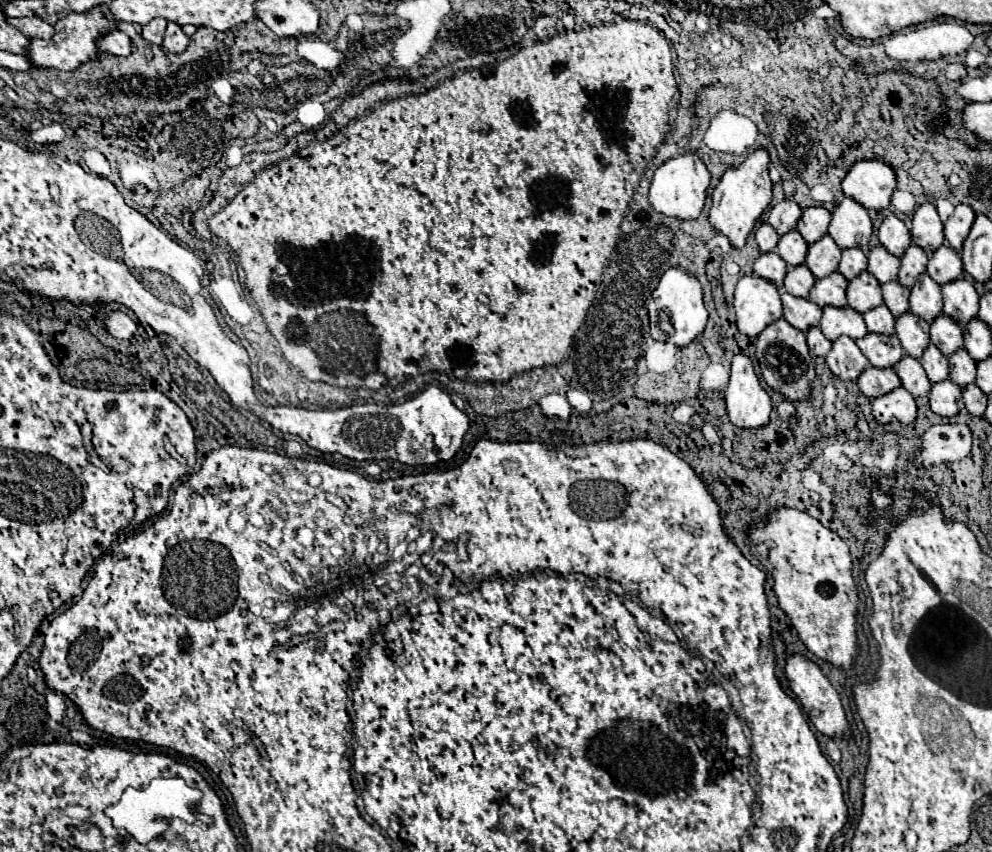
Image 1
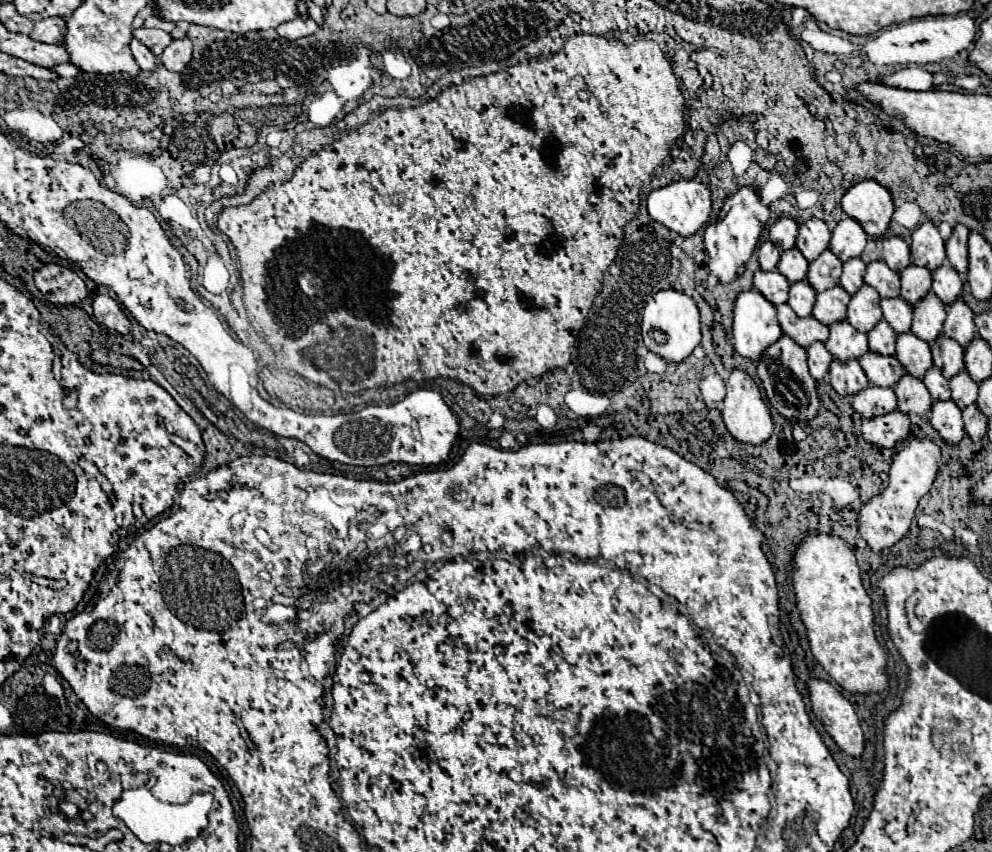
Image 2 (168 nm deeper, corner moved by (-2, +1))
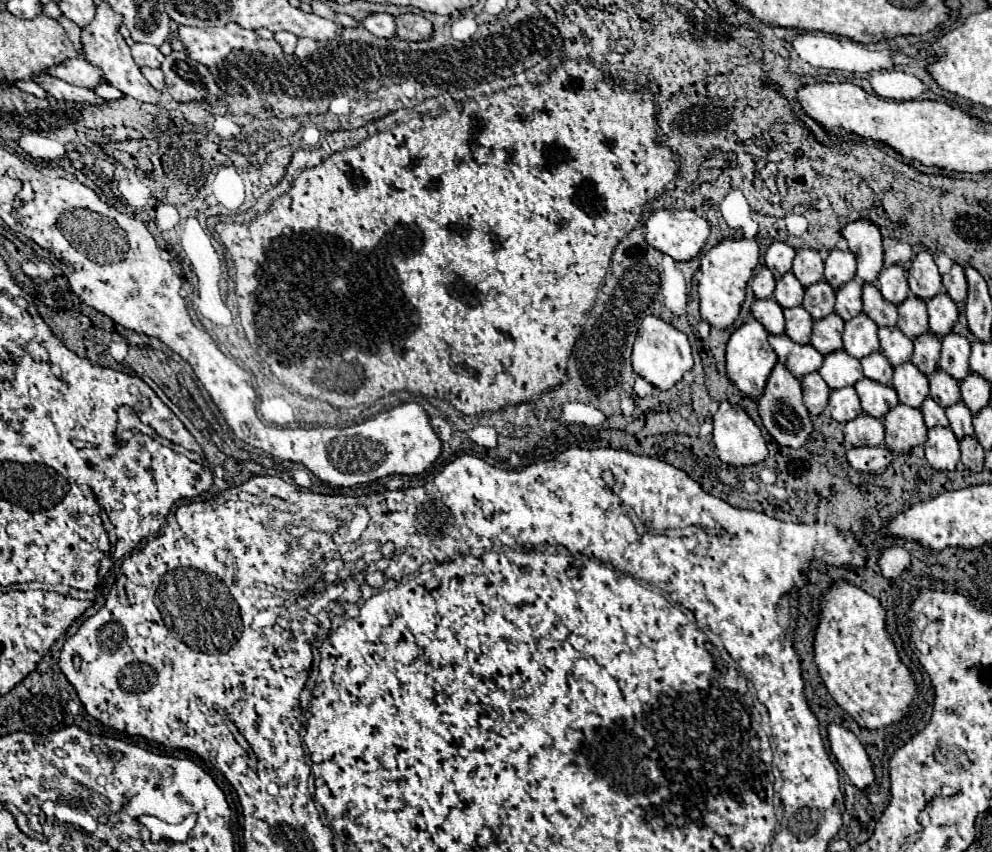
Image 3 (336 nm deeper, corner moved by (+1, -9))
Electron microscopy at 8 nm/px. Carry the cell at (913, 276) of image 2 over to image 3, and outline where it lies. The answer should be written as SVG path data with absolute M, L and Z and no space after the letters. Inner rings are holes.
M910 295L900 307L898 307L898 329L908 337L916 339L920 333L928 331L928 311L926 303L914 295Z

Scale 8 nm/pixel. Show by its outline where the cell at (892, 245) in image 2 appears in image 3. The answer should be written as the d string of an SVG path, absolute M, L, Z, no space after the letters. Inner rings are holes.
M890 265L890 267L882 269L882 273L878 277L878 289L880 289L882 297L894 305L900 305L902 301L906 301L910 295L910 289L908 289L908 281L904 277L904 269L898 265Z

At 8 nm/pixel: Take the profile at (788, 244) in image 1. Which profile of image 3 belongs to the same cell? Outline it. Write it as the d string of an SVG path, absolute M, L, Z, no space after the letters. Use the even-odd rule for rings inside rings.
M786 273L784 277L780 277L776 281L776 291L774 291L774 299L782 309L790 309L790 307L800 307L802 299L804 299L804 287L800 285L800 281L794 277L794 273Z

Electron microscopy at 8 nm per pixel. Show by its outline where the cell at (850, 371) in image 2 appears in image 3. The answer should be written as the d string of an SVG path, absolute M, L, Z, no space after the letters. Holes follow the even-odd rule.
M844 387L844 389L832 391L830 401L828 401L828 411L830 411L832 419L836 419L838 423L848 423L848 421L856 419L858 415L862 415L862 407L860 407L856 389Z

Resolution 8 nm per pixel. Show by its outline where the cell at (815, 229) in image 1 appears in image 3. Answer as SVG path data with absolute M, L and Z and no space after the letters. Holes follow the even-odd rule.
M800 249L794 257L792 273L802 283L802 287L810 287L824 279L824 261L814 249Z

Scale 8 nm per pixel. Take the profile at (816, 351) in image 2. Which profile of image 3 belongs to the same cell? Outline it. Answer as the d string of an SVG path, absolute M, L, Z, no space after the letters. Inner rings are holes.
M810 373L802 379L802 391L804 391L804 405L808 413L820 415L828 405L828 397L830 397L830 389L826 381L818 373Z

